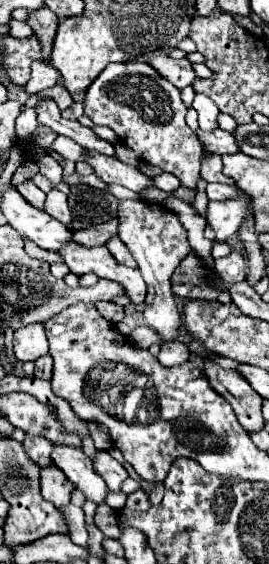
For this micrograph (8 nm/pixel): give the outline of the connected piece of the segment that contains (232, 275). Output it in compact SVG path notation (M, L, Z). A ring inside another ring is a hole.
M231 252L219 260L215 260L215 270L227 284L243 282L247 278L247 260L239 252Z

